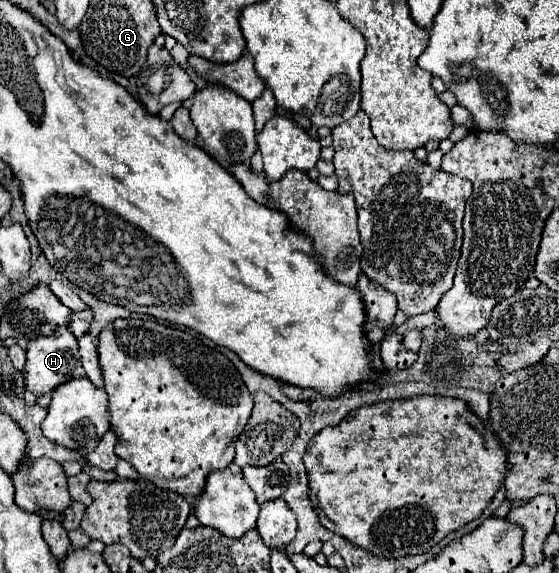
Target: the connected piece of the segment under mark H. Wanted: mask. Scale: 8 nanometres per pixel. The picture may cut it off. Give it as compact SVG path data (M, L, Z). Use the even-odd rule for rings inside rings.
M57 328L53 336L39 336L27 346L27 364L25 364L25 382L27 388L35 396L43 396L47 392L53 392L59 384L83 378L85 370L81 368L79 350L77 350L77 338L69 332L69 328Z

